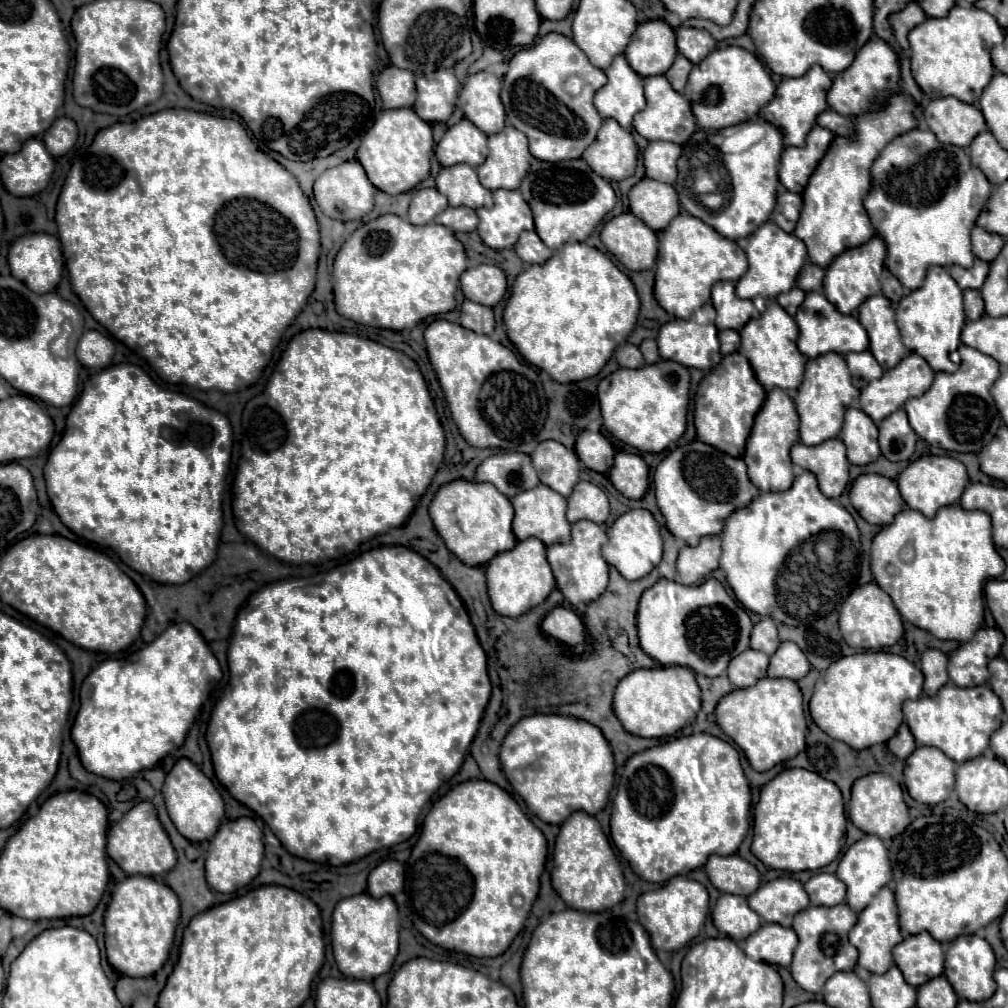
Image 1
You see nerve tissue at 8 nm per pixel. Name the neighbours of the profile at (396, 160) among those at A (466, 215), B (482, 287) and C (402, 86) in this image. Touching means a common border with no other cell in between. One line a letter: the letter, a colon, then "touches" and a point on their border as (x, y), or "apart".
A: apart
B: apart
C: touches (398, 107)

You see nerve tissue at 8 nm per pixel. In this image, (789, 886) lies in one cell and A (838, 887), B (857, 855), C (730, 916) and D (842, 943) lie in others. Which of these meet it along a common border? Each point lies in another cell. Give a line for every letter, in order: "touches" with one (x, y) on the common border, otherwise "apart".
A: touches (807, 894)
B: apart
C: touches (753, 910)
D: touches (796, 914)

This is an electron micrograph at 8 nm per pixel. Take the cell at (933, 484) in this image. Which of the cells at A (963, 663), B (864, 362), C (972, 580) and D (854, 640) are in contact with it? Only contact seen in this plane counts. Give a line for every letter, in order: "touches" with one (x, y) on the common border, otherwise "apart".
A: apart
B: apart
C: touches (936, 511)
D: apart

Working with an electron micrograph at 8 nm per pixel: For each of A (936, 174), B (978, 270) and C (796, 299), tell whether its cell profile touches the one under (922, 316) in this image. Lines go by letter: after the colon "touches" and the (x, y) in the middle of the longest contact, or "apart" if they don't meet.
A: touches (925, 275)
B: touches (953, 278)
C: apart

